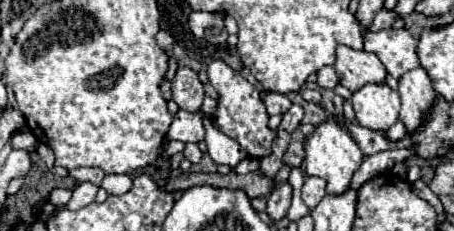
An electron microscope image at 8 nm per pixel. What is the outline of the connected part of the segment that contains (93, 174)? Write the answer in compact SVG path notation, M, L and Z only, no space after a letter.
M74 168L74 170L68 170L68 174L76 182L92 182L96 186L100 186L100 182L104 178L104 170L102 168Z

